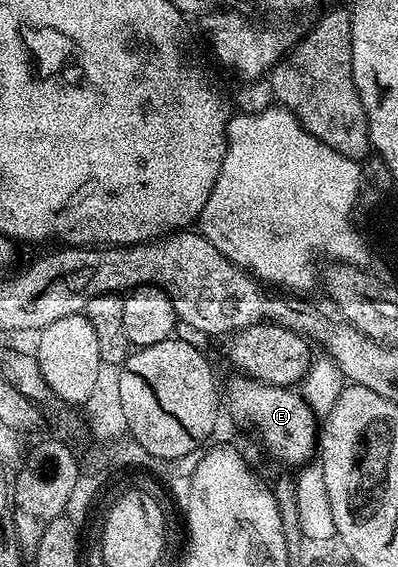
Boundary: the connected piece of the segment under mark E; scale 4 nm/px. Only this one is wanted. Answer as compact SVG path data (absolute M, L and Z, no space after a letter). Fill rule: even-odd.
M233 374L229 385L226 388L224 385L223 400L229 403L229 412L235 419L257 428L257 436L271 459L296 466L304 466L314 459L319 448L319 420L300 391Z

